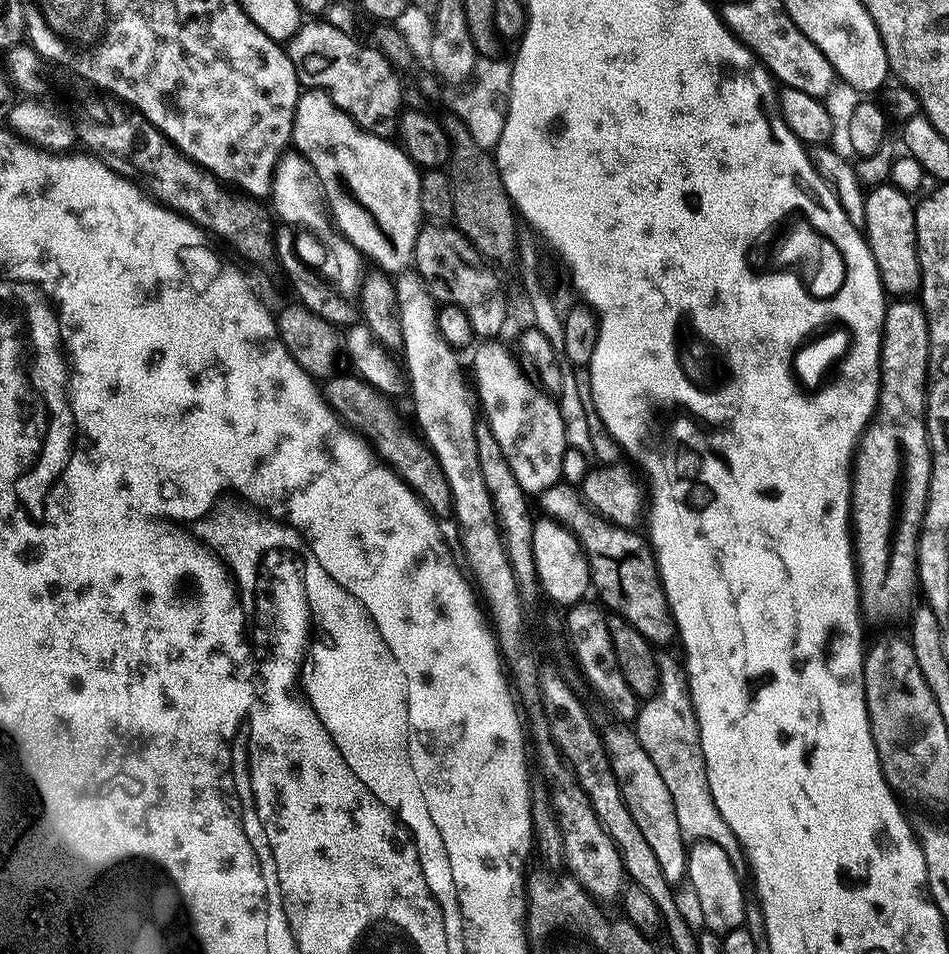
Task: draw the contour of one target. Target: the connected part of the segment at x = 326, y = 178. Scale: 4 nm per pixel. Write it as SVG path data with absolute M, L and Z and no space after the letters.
M321 88L301 91L294 110L292 144L314 166L327 201L327 211L336 230L349 240L361 255L376 263L385 274L400 274L413 263L416 239L422 227L421 169L413 164L399 143L392 144L383 135L366 132L350 118Z

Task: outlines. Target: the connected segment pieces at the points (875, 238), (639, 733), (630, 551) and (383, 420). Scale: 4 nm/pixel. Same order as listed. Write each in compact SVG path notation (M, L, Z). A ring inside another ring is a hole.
M891 182L877 184L865 198L865 216L868 249L878 266L885 293L896 298L915 293L921 287L922 277L916 249L916 210L913 197Z
M668 650L661 651L656 657L656 662L660 685L655 694L647 697L639 705L634 721L635 734L642 742L646 754L650 754L650 762L658 766L658 774L662 774L662 782L666 782L670 798L674 798L678 826L685 837L693 841L709 840L714 842L714 846L722 846L722 850L726 850L726 858L730 858L730 866L734 866L734 874L742 878L747 877L748 860L744 857L738 838L734 838L734 830L730 830L730 826L726 826L726 818L718 814L718 806L714 806L714 798L710 794L710 782L706 778L706 762L700 741L700 727L692 705L692 696L688 693L686 669L677 657L675 660L668 653Z
M561 482L550 486L539 493L538 500L545 517L558 521L578 538L588 559L591 587L600 595L599 603L608 612L616 612L630 621L653 645L668 646L671 640L675 641L678 636L676 624L672 621L672 611L666 602L660 571L656 568L656 556L647 539L641 533L639 536L639 531L620 528L604 519L589 507L571 484Z
M332 374L323 381L322 395L328 401L328 405L336 411L336 415L348 425L351 431L363 436L368 441L374 449L375 455L403 480L404 485L429 510L440 518L451 517L453 515L451 492L430 448L420 440L419 444L411 436L409 430L400 425L399 418L388 409L389 401L383 395L359 375L351 375Z

